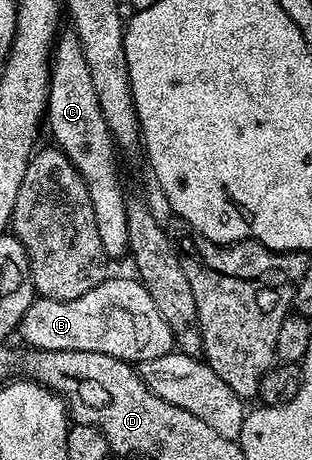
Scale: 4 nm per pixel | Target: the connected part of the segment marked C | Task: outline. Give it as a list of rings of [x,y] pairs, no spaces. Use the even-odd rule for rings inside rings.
[[[65,28],[57,36],[51,63],[47,132],[48,129],[52,132],[52,137],[56,140],[53,141],[55,148],[61,149],[70,163],[74,163],[78,175],[82,175],[82,183],[86,183],[86,191],[90,191],[90,207],[94,207],[94,223],[98,227],[98,236],[102,239],[102,251],[106,251],[109,259],[127,258],[130,243],[130,231],[126,228],[128,197],[120,182],[120,169],[116,166],[118,150],[110,135],[110,127],[106,127],[106,119],[102,119],[102,107],[98,107],[94,78],[90,75],[86,54],[82,51],[82,43],[74,28]]]

